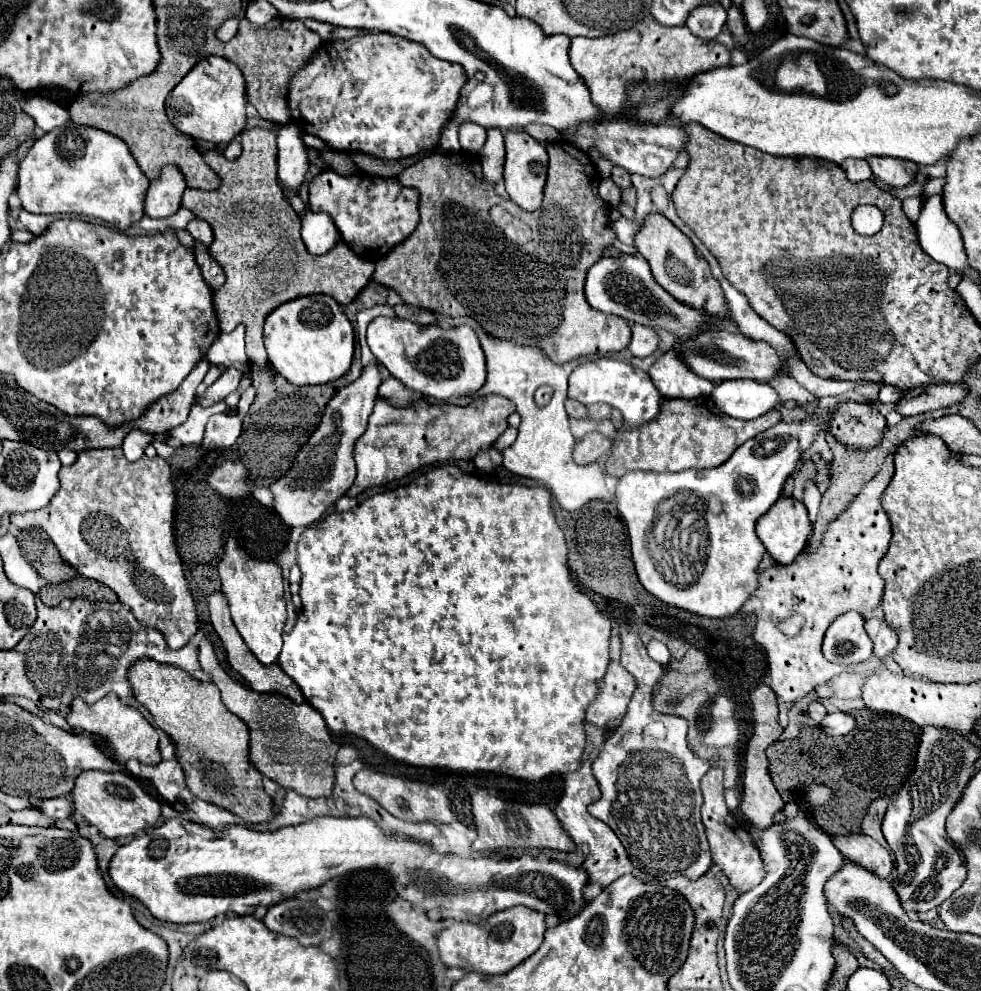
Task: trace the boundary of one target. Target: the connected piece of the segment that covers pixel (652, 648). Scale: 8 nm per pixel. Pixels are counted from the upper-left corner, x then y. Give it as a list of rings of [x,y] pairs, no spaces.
[[[650,641],[650,643],[646,645],[646,649],[648,649],[648,655],[650,655],[654,661],[658,661],[660,665],[666,665],[666,663],[670,661],[670,653],[668,653],[668,647],[666,647],[666,645],[656,645],[656,641]]]

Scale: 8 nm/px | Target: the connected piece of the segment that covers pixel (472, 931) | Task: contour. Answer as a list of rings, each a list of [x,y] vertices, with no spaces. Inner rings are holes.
[[[524,905],[512,907],[488,917],[488,921],[480,923],[460,923],[454,921],[448,929],[438,935],[440,959],[446,967],[462,967],[466,971],[484,973],[484,975],[500,975],[508,973],[522,961],[526,961],[532,953],[538,951],[546,931],[546,915],[536,913]]]

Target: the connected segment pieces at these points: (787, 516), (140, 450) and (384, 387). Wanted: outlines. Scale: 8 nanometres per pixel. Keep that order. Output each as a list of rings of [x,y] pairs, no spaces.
[[[780,497],[772,505],[772,509],[756,523],[756,533],[776,563],[790,565],[808,545],[808,539],[812,535],[812,523],[808,519],[808,511],[804,503],[796,501],[794,497]]]
[[[132,429],[132,431],[126,435],[124,443],[122,443],[124,457],[126,457],[128,461],[138,461],[138,459],[144,455],[144,447],[146,447],[148,443],[152,443],[152,441],[154,441],[152,435],[140,433],[138,429]]]
[[[388,377],[380,385],[380,397],[386,397],[388,401],[392,401],[392,405],[400,405],[408,397],[408,389],[400,381]]]

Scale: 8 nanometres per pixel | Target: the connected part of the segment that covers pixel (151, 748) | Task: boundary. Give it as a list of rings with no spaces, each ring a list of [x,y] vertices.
[[[108,693],[94,705],[88,705],[80,697],[76,697],[70,705],[70,715],[66,717],[66,721],[70,727],[80,727],[88,733],[98,733],[98,735],[106,737],[110,741],[112,749],[116,751],[116,759],[120,759],[120,763],[126,763],[128,759],[138,759],[140,763],[156,765],[162,761],[160,751],[158,751],[156,729],[144,719],[144,715],[138,709],[124,705],[114,693]]]

